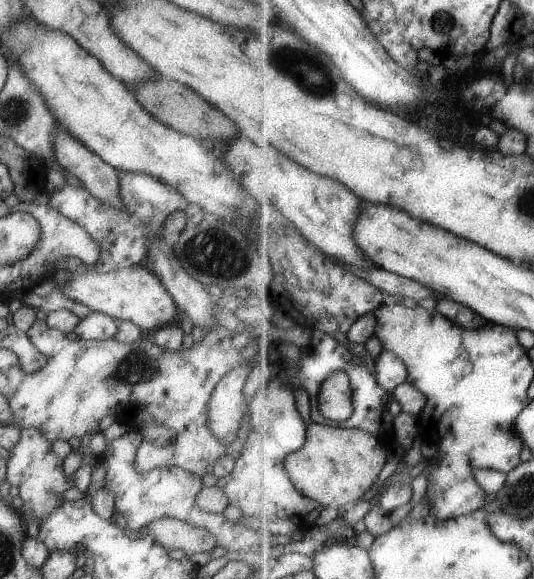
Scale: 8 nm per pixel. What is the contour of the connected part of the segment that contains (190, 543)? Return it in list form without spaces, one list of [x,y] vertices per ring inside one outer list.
[[[155,519],[146,526],[146,529],[169,552],[182,549],[189,556],[194,553],[209,552],[217,546],[216,537],[210,531],[181,519]]]

